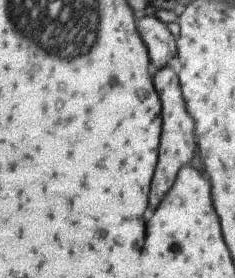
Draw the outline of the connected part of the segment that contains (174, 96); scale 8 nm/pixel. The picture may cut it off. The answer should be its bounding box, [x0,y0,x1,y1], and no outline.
[149,59,195,210]

